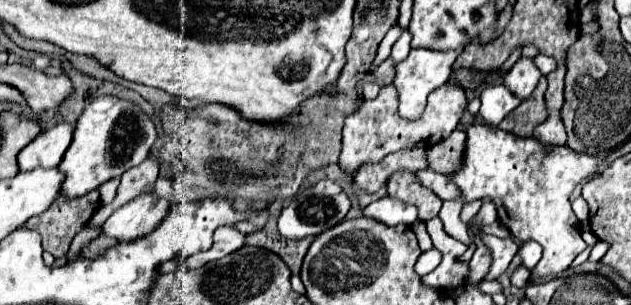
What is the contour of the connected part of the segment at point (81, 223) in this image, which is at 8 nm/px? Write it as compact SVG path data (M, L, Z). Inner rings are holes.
M92 190L80 198L58 196L44 214L30 218L24 228L40 232L44 250L50 252L54 258L60 258L68 254L72 238L86 226L90 216L98 210L98 204L98 190Z

